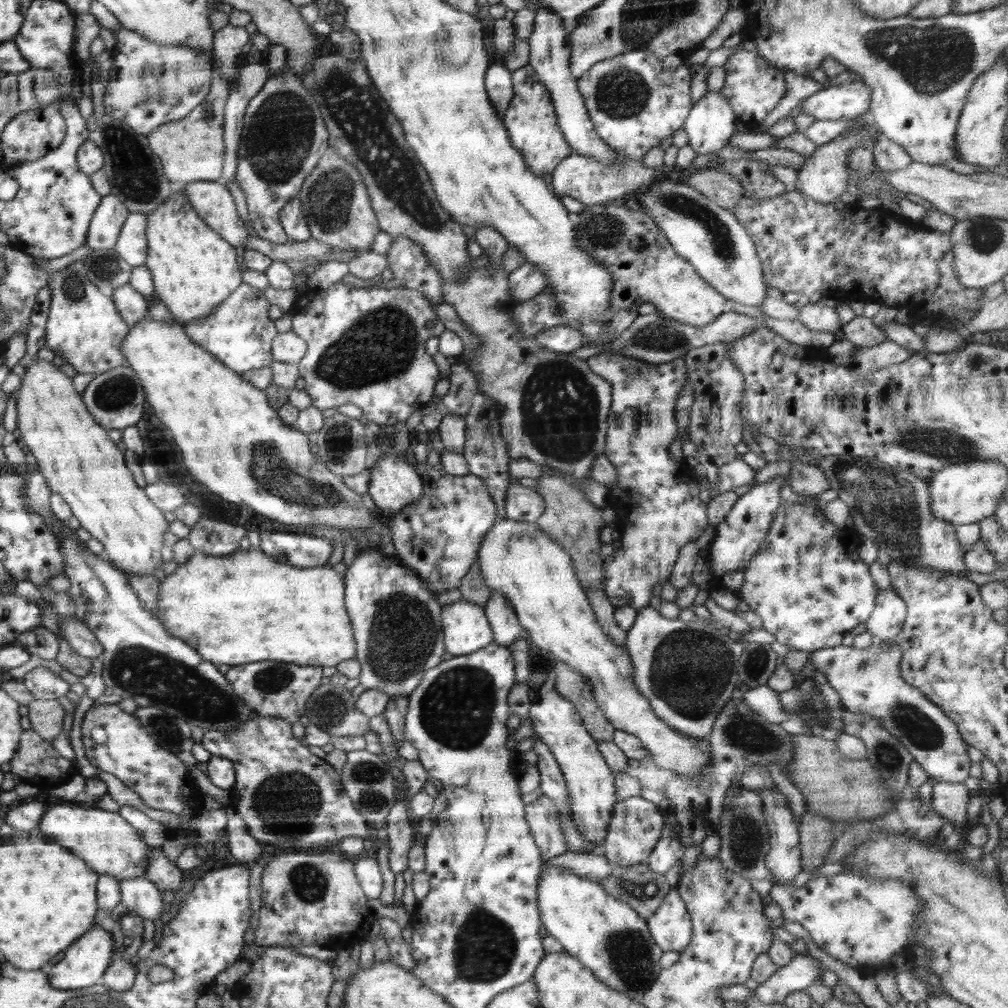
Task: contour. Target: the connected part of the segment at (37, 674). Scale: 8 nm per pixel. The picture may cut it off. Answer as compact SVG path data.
M42 665L30 670L20 680L37 699L54 700L70 692L71 684Z

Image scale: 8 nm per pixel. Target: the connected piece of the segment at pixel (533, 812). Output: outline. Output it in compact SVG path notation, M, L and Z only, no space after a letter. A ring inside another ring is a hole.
M544 794L525 804L525 820L528 822L543 862L567 852L557 810L554 800Z

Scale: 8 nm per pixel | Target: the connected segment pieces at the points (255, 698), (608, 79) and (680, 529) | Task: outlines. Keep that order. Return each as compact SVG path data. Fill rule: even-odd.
M264 660L230 667L225 677L230 682L232 690L242 698L242 702L250 706L257 715L280 717L292 724L304 716L306 701L321 685L322 669L316 665Z
M636 50L618 54L592 65L577 79L577 88L582 95L588 114L595 126L596 135L619 154L641 160L650 152L650 148L660 146L665 139L683 128L683 124L692 108L690 86L695 70L690 69L684 58L674 71L664 70L662 61L656 53L649 50Z
M610 353L592 356L585 361L597 376L612 384L612 403L607 419L607 435L604 455L616 470L617 484L607 490L607 506L620 514L622 545L607 560L604 560L604 591L608 600L617 609L632 607L639 611L652 600L652 589L658 582L666 582L672 574L674 564L680 556L680 548L697 540L708 525L707 505L698 497L700 482L690 482L690 478L677 478L680 464L670 456L668 446L677 438L675 405L680 387L685 384L687 369L684 359L678 358L668 363L648 364L642 360L632 360Z

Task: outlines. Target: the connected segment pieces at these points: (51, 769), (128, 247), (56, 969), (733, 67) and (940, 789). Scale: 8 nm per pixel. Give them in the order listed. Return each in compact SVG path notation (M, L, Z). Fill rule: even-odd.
M32 729L23 731L19 750L9 762L12 774L37 787L60 786L77 773L71 760L63 758L51 741Z
M131 212L112 248L131 267L142 266L146 263L147 251L150 250L147 245L147 224L146 213Z
M96 923L91 926L91 930L86 931L71 946L72 948L64 950L64 958L54 964L53 969L48 974L52 987L64 990L81 989L91 987L100 982L104 972L106 972L106 968L108 968L108 964L110 964L110 958L114 954L112 934L106 932L102 926L98 926Z
M738 50L736 54L729 56L728 60L722 65L725 68L726 78L721 91L732 107L738 122L760 123L786 96L784 73L782 70L768 65L757 52Z
M937 782L933 785L932 806L938 816L960 827L967 822L968 799L972 792L962 782Z

